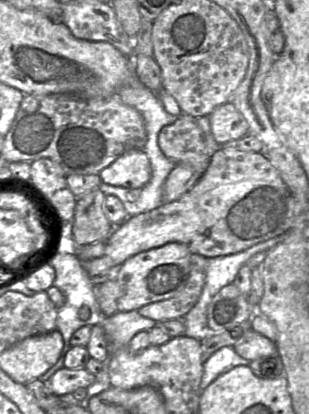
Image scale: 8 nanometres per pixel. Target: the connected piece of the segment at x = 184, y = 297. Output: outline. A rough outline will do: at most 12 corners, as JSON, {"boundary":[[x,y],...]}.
{"boundary":[[191,254],[180,293],[138,313],[157,323],[183,319],[201,295],[207,258]]}

